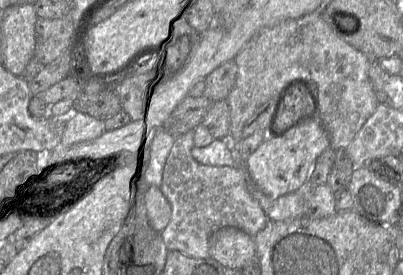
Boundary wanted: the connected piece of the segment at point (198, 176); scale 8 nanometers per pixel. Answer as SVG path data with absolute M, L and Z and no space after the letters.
M190 131L176 137L167 158L163 183L160 188L171 204L172 214L169 224L161 232L161 236L169 251L179 251L192 258L209 259L211 258L210 240L215 233L224 228L236 228L255 237L267 226L269 218L251 195L242 165L215 167L200 164L192 156L193 136L194 131Z

